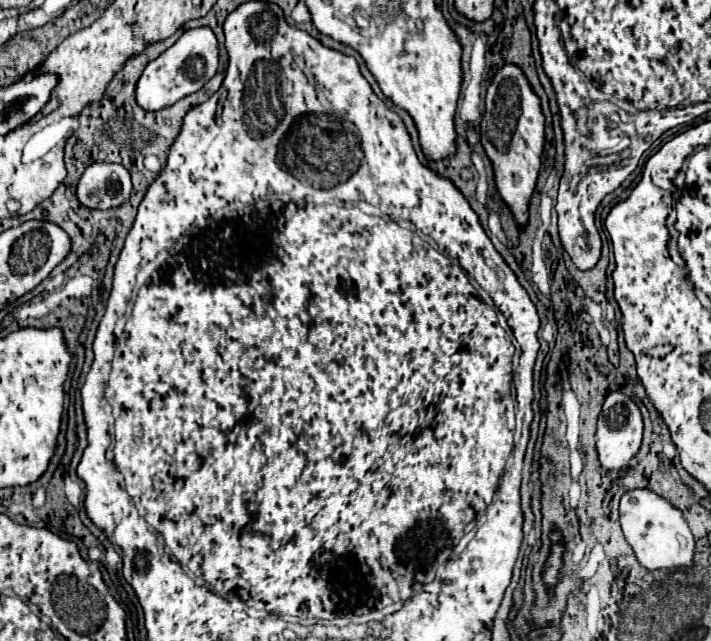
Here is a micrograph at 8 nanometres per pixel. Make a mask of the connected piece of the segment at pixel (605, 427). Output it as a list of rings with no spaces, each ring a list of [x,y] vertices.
[[[622,391],[610,393],[604,401],[604,407],[598,419],[598,433],[596,433],[596,449],[598,449],[602,467],[612,471],[622,471],[624,467],[630,465],[630,461],[638,453],[640,443],[642,443],[642,413],[638,405]]]

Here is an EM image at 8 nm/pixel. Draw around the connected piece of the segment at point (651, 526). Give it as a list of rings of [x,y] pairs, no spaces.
[[[648,487],[626,491],[620,499],[620,525],[636,559],[646,569],[652,571],[670,567],[692,567],[694,537],[684,519],[684,513],[656,491]]]

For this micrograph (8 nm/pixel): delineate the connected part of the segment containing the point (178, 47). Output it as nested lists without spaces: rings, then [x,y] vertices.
[[[198,27],[186,31],[170,49],[158,59],[150,61],[136,83],[136,103],[144,111],[160,111],[182,97],[200,91],[218,71],[218,41],[210,27]]]

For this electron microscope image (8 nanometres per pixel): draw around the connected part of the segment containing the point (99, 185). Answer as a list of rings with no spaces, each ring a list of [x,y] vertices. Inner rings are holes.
[[[92,163],[78,183],[78,199],[88,209],[122,205],[132,191],[130,173],[118,163]]]

